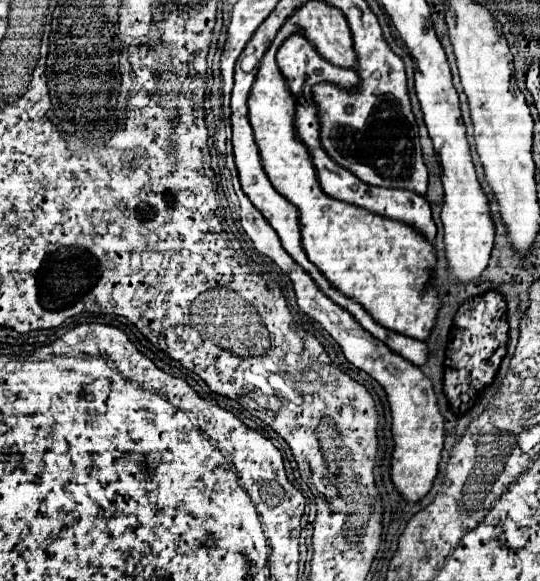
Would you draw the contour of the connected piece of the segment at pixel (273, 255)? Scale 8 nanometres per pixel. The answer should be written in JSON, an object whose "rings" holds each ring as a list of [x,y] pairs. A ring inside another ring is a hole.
{"rings":[[[237,176],[233,178],[233,186],[235,186],[235,194],[239,196],[239,206],[241,206],[239,216],[241,216],[243,230],[253,240],[255,248],[261,254],[269,256],[293,280],[299,308],[307,316],[317,320],[335,338],[335,342],[343,348],[345,358],[355,368],[367,372],[371,378],[375,378],[383,386],[383,390],[387,394],[389,408],[391,408],[391,418],[393,418],[391,434],[393,434],[393,442],[395,442],[393,454],[391,454],[391,472],[389,472],[391,482],[407,502],[419,502],[431,490],[433,480],[439,472],[443,438],[445,438],[445,426],[443,426],[445,418],[439,412],[437,396],[433,392],[431,380],[423,374],[423,370],[419,366],[415,366],[409,360],[403,360],[399,354],[391,352],[381,340],[373,338],[367,330],[363,330],[363,326],[347,310],[339,308],[331,298],[327,298],[321,292],[321,288],[311,280],[311,276],[307,276],[307,272],[303,272],[303,268],[299,268],[299,264],[295,264],[295,260],[291,260],[291,256],[283,250],[283,246],[279,244],[277,232],[269,226],[269,222],[263,218],[263,214],[243,194]]]}

